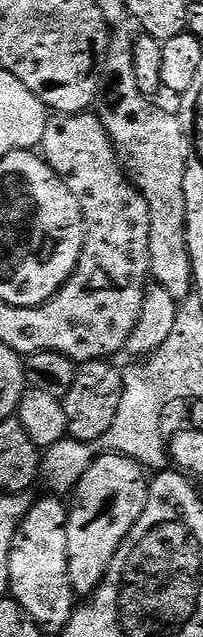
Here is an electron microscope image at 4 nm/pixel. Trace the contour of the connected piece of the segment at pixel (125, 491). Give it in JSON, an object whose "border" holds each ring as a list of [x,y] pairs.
{"border":[[[100,453],[73,489],[66,526],[69,578],[76,595],[88,597],[99,587],[117,549],[144,512],[149,478],[143,466],[127,456]]]}

